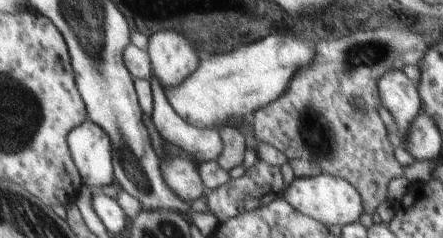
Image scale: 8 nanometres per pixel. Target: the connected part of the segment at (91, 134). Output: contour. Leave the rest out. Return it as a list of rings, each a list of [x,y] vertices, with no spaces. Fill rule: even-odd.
[[[89,119],[69,137],[73,156],[88,187],[109,186],[116,178],[114,144],[108,130]]]

